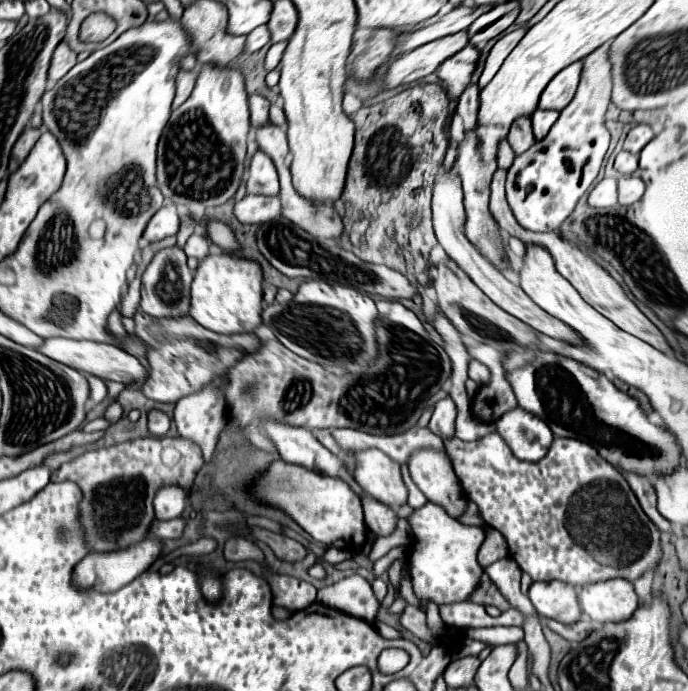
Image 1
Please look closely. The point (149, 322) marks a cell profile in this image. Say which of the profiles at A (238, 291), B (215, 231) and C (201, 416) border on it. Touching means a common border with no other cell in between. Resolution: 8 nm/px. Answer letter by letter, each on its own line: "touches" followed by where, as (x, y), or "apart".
A: touches (218, 331)
B: apart
C: touches (200, 389)

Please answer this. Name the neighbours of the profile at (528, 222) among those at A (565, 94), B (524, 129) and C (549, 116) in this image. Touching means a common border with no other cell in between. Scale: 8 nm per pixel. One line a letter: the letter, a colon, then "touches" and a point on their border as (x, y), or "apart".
A: touches (577, 86)
B: touches (526, 149)
C: touches (550, 127)

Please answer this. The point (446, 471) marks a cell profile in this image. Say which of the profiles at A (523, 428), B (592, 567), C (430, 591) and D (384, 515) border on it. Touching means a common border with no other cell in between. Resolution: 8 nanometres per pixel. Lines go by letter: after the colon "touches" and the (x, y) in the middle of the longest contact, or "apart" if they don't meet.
A: apart
B: touches (457, 477)
C: touches (443, 509)
D: apart

